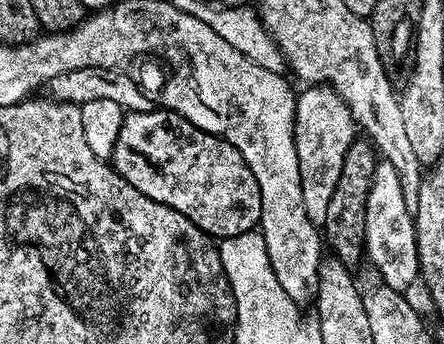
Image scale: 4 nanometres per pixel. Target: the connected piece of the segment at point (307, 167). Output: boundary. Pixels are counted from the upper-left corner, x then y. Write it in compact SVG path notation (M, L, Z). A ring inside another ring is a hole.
M328 84L309 85L304 89L306 90L301 89L296 96L294 148L298 154L298 172L302 180L302 204L306 208L306 216L310 216L313 224L320 228L326 220L326 207L330 204L330 196L334 196L338 176L342 176L342 160L346 160L350 144L357 141L358 125L351 116L350 108Z

